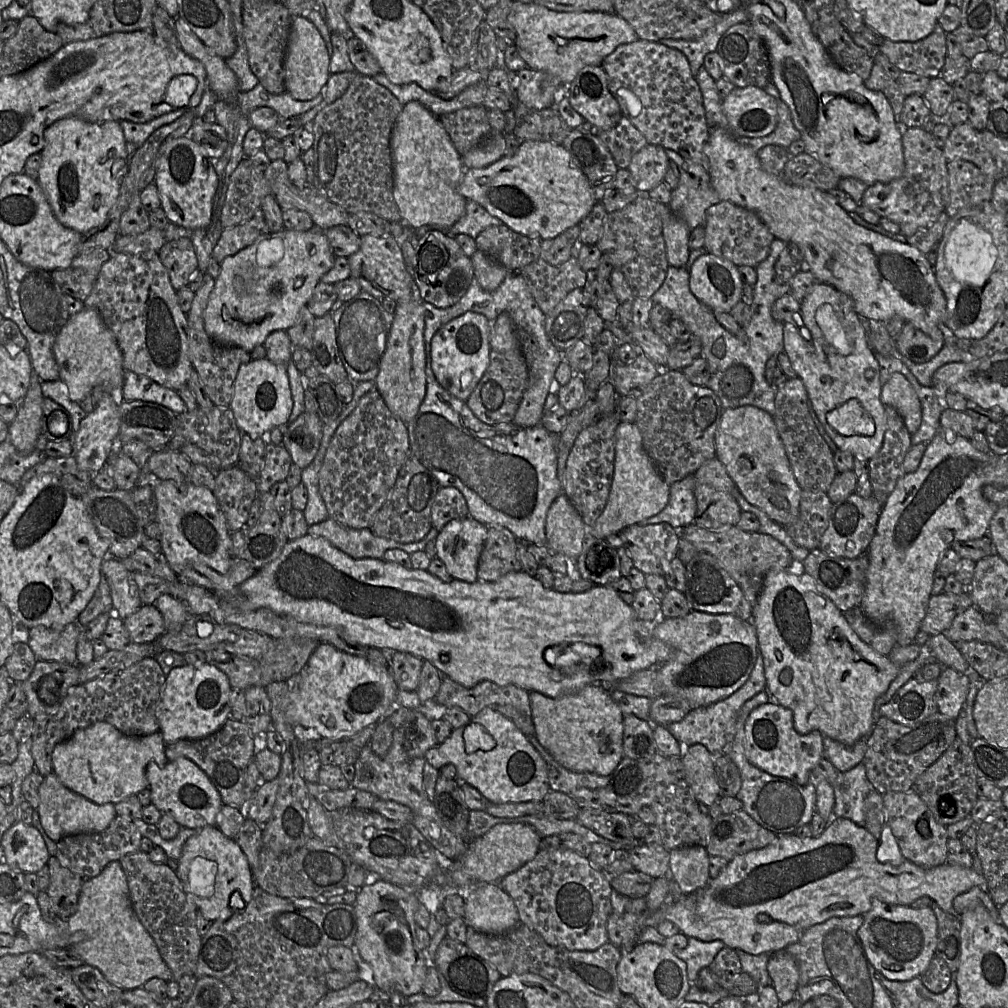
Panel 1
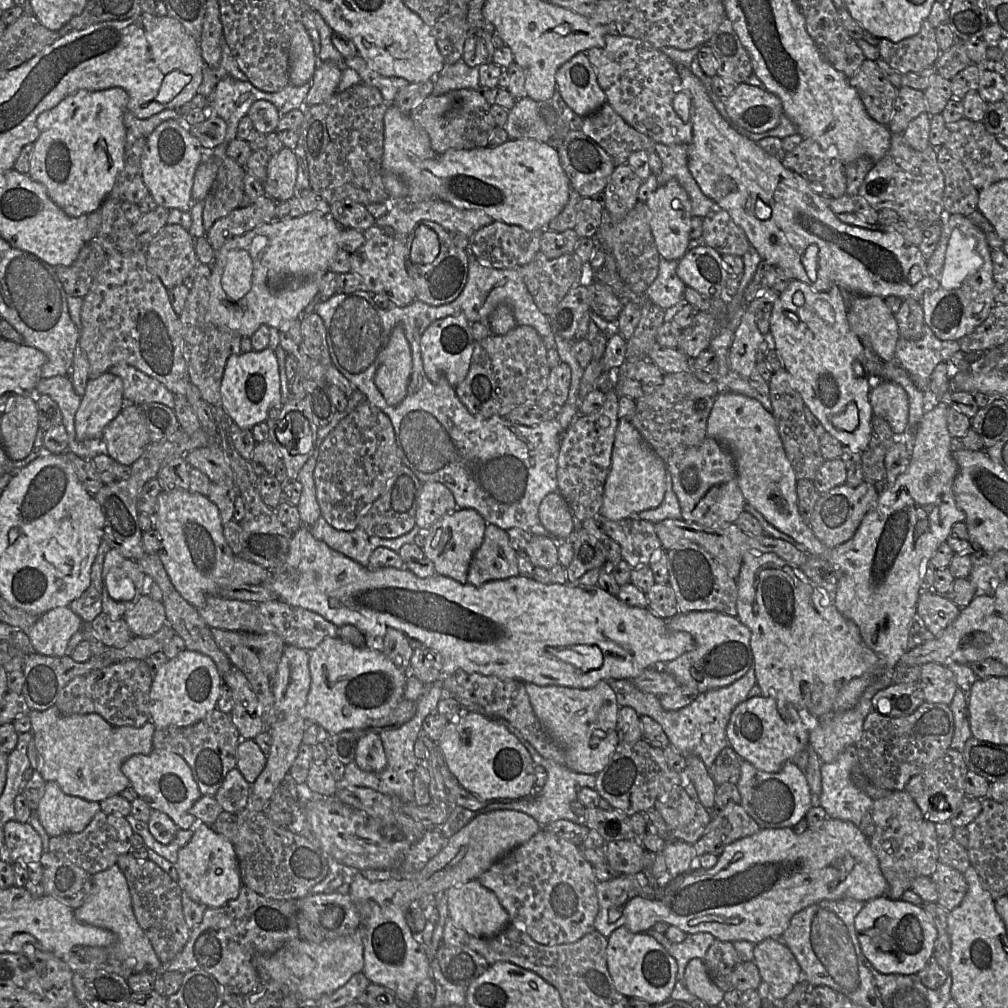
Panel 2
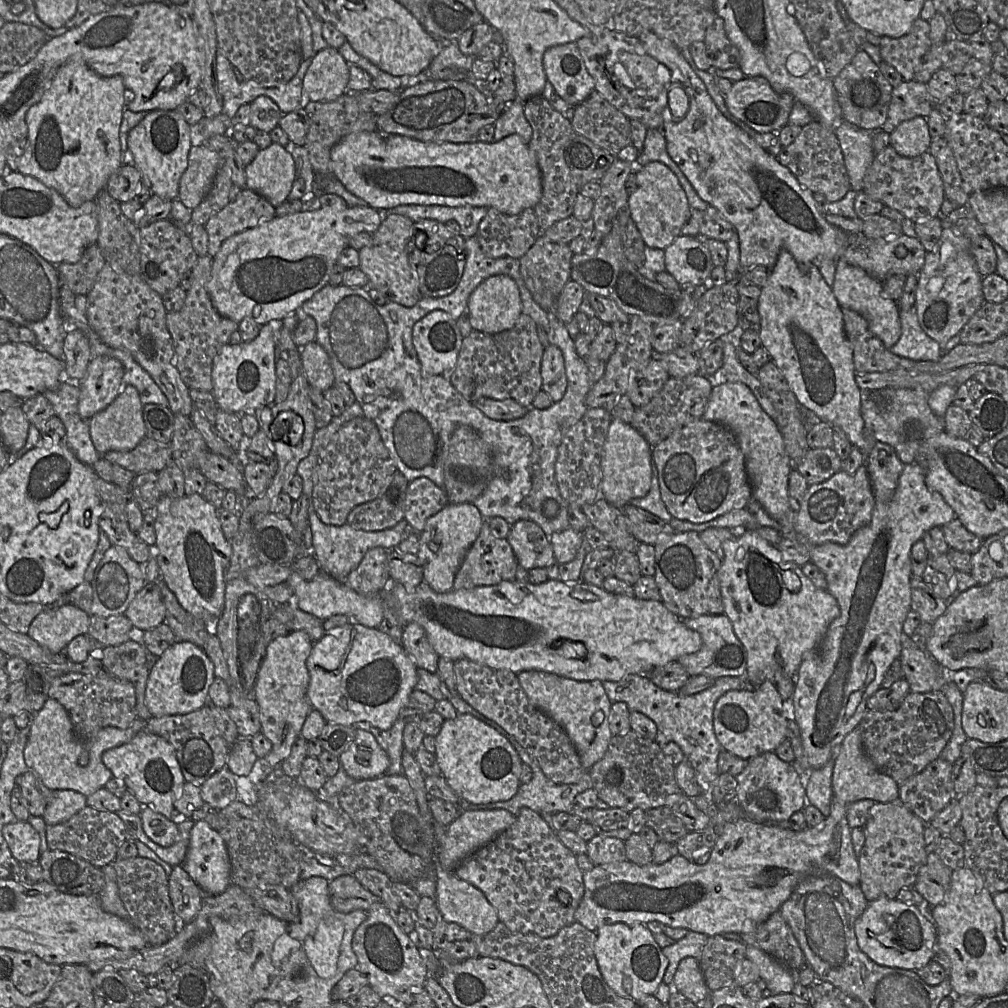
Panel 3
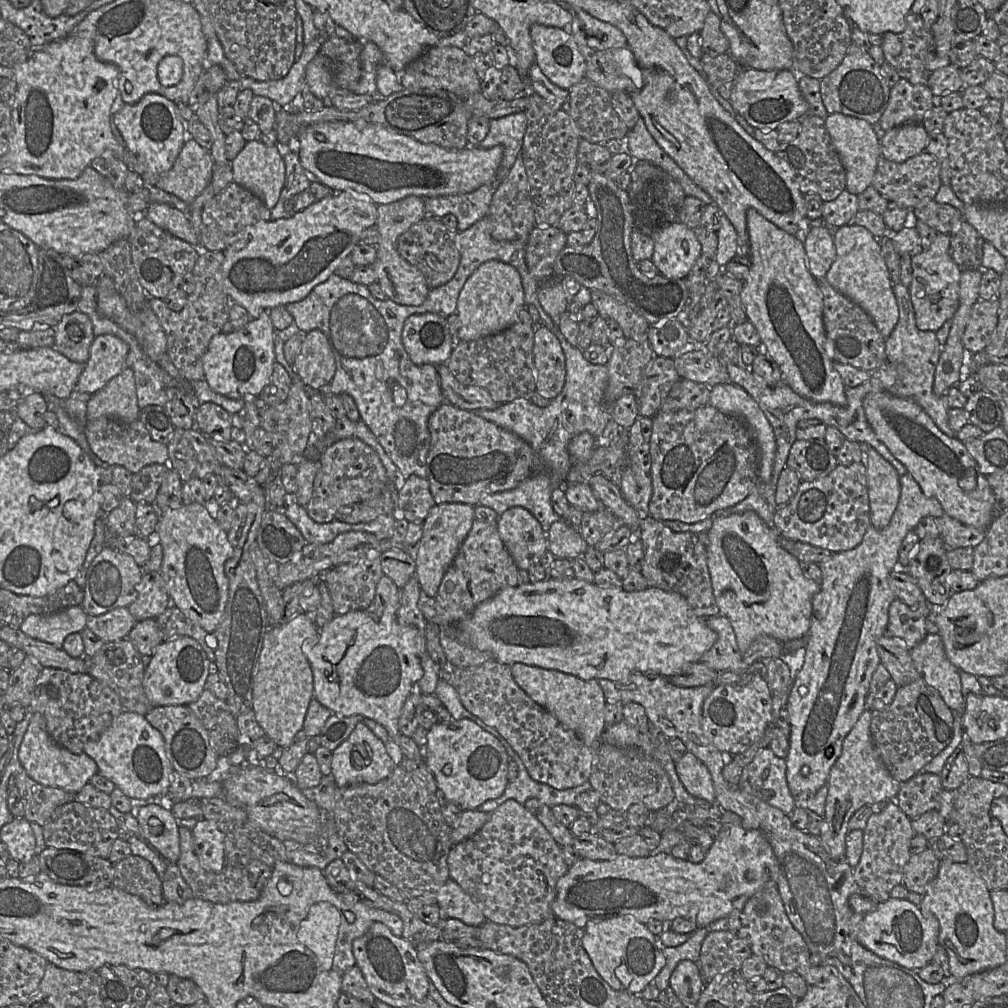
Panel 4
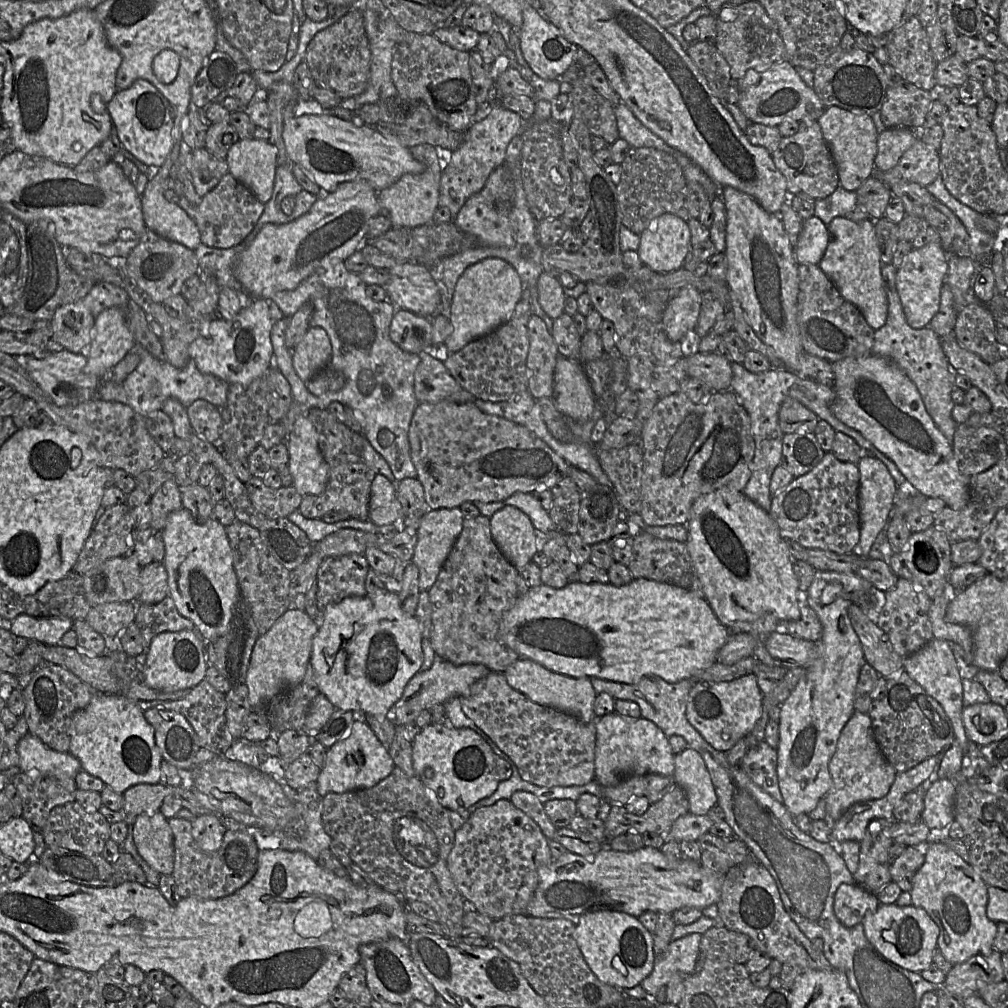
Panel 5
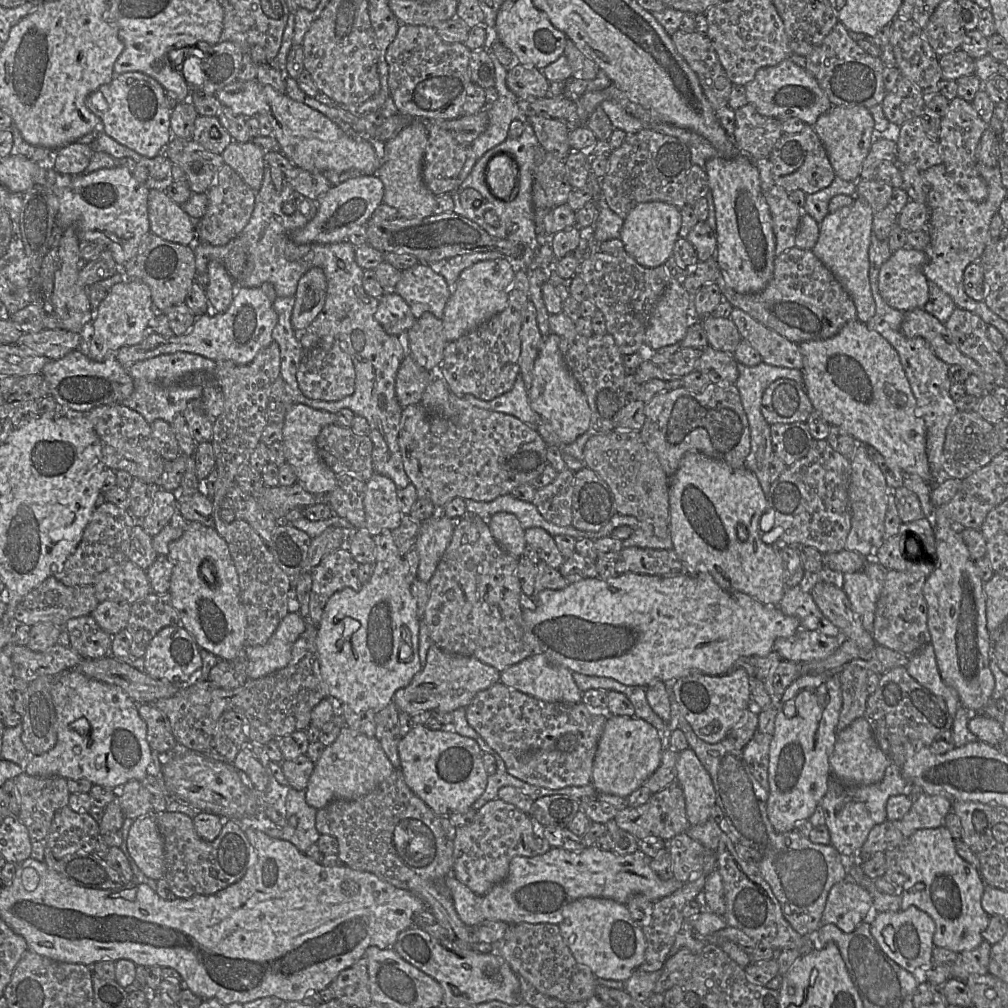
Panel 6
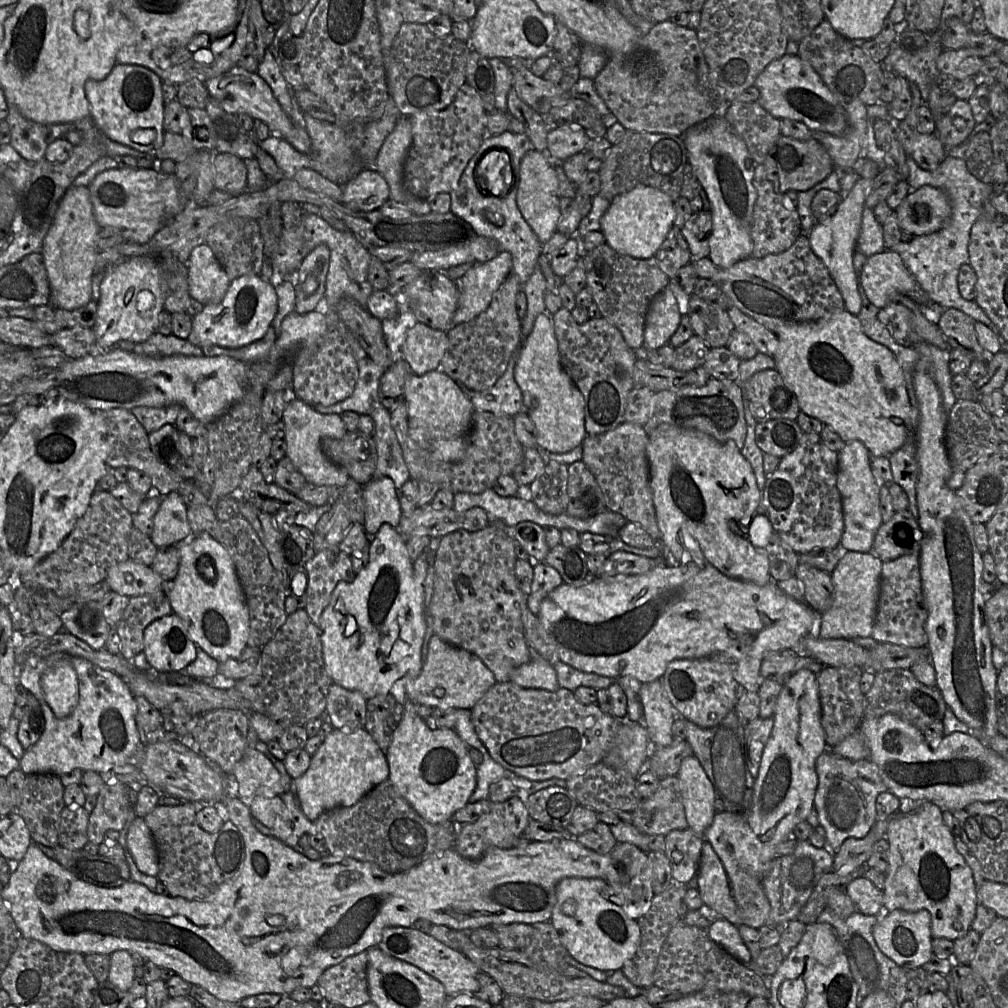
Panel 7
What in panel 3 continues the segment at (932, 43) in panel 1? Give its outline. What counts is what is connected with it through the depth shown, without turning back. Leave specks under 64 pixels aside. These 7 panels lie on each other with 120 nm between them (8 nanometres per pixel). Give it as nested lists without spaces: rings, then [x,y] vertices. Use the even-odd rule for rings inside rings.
[[[919,17],[906,35],[899,38],[882,36],[880,56],[901,74],[904,81],[911,81],[931,45],[929,22]]]

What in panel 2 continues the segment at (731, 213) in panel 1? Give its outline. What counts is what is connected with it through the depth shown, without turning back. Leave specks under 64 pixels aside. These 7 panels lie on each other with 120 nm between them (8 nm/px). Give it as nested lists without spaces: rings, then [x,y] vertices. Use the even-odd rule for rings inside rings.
[[[714,203],[712,209],[703,218],[702,241],[721,255],[743,255],[751,248],[743,229],[731,216]]]

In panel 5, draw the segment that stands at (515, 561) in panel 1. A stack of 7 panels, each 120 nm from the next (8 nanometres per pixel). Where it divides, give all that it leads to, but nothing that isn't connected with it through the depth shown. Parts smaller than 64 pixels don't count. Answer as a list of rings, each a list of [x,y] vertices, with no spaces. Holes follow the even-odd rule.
[[[483,515],[464,518],[462,531],[436,582],[428,591],[432,607],[430,642],[436,654],[454,665],[482,664],[495,672],[504,672],[510,664],[520,659],[500,637],[503,614],[513,606],[518,596],[519,574],[519,570],[509,562],[493,540],[490,518]]]

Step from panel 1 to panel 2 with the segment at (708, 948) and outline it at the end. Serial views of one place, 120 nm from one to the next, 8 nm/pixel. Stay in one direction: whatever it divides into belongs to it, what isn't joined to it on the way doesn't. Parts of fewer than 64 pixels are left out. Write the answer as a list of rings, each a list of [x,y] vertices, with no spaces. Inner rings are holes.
[[[699,932],[687,934],[684,941],[671,943],[666,950],[676,960],[678,966],[677,980],[684,981],[687,963],[693,958],[703,959],[715,937],[710,933]]]

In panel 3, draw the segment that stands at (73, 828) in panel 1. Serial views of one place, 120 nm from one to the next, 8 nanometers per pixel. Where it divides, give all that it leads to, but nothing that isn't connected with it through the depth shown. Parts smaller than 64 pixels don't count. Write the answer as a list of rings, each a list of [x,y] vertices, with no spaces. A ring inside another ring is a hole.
[[[73,790],[52,791],[42,816],[46,825],[62,823],[87,806],[86,796]]]

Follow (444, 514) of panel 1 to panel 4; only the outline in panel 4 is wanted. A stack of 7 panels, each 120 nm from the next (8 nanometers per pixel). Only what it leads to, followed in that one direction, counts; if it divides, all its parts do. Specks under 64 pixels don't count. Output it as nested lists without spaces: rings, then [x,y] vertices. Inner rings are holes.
[[[410,475],[399,490],[398,503],[393,516],[409,522],[423,523],[436,503],[426,478]]]

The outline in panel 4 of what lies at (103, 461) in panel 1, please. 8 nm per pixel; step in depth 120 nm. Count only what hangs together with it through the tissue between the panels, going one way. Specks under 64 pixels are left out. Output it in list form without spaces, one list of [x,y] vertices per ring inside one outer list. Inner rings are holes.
[[[114,335],[95,336],[76,389],[91,395],[102,389],[126,367],[128,351],[128,344]]]

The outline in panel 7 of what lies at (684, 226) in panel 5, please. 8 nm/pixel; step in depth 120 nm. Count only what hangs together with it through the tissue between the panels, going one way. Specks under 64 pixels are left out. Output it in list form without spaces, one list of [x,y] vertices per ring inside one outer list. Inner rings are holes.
[[[638,185],[610,202],[600,219],[600,231],[605,237],[605,243],[618,253],[648,259],[654,257],[666,239],[675,218],[674,201],[669,195],[651,186]]]

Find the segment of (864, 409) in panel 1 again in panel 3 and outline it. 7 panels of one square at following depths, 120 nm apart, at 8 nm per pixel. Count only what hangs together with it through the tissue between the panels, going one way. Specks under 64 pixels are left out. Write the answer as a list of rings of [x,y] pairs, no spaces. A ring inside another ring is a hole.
[[[782,250],[770,269],[766,283],[761,287],[758,311],[761,346],[769,352],[801,407],[813,411],[823,422],[830,424],[833,430],[842,430],[852,445],[864,451],[865,427],[861,415],[864,392],[855,381],[853,349],[845,334],[842,307],[819,268],[813,265],[808,270],[803,270],[790,252]]]

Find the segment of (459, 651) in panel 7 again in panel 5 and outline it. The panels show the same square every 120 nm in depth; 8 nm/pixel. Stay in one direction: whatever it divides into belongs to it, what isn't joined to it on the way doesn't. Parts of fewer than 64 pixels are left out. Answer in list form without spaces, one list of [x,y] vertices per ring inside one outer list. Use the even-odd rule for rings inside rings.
[[[436,654],[428,670],[420,671],[406,685],[403,695],[392,709],[391,719],[396,725],[407,725],[416,721],[421,711],[435,704],[445,704],[453,697],[467,697],[471,686],[487,676],[491,670],[482,664],[454,665]]]

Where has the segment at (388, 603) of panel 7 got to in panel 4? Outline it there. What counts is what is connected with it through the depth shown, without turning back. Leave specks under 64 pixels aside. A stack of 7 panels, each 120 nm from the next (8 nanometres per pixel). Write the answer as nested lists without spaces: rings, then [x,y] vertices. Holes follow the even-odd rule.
[[[364,610],[350,611],[343,615],[336,615],[323,626],[318,638],[308,645],[306,650],[313,671],[314,697],[333,714],[345,717],[362,715],[385,727],[392,738],[385,746],[395,766],[400,766],[404,757],[399,746],[399,737],[402,735],[399,718],[405,701],[418,687],[418,682],[424,674],[421,658],[417,655],[416,636],[417,630],[401,624],[397,615],[383,614],[377,617]]]

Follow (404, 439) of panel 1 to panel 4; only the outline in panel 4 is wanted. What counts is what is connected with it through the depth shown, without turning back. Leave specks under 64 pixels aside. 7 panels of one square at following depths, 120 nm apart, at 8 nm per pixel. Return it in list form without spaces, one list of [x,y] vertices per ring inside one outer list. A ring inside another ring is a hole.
[[[344,438],[326,447],[319,459],[314,490],[305,509],[317,523],[334,521],[336,512],[344,506],[360,503],[378,496],[389,479],[377,453],[357,438]]]

